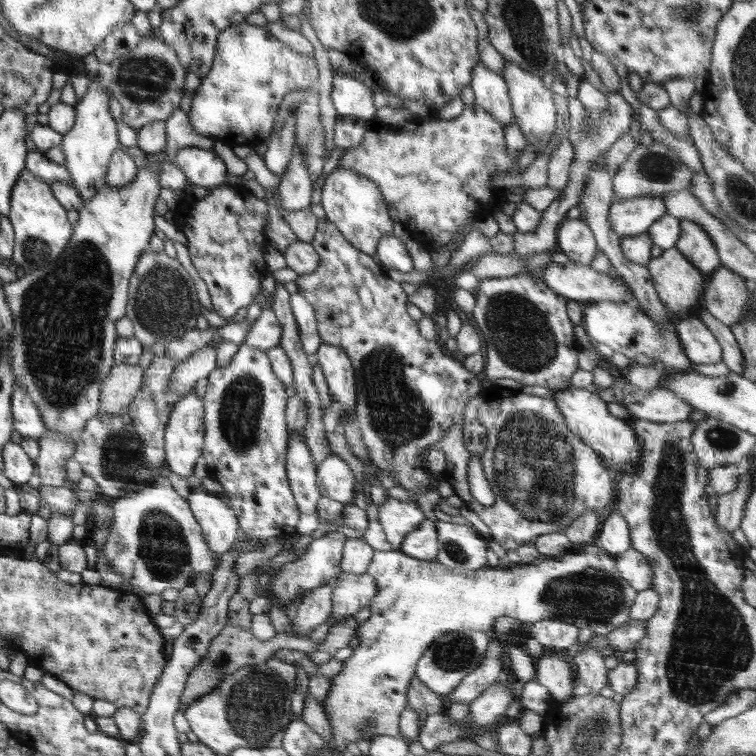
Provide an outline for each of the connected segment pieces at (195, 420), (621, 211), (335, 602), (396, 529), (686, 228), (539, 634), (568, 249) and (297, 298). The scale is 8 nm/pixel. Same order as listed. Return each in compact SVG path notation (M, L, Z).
M194 391L187 393L172 410L164 430L165 471L184 479L194 474L196 460L202 455L204 441L204 404Z
M638 197L624 202L614 200L607 213L612 232L626 237L647 232L653 222L666 214L666 207L663 197Z
M342 571L333 583L330 622L339 622L356 614L358 609L368 607L378 587L375 578L367 572L354 574Z
M387 497L378 507L378 520L388 542L398 551L404 538L424 522L424 512L414 503Z
M679 219L680 238L676 248L701 272L708 274L720 264L720 259L710 235L694 221Z
M544 619L531 623L531 637L543 646L550 646L558 650L567 649L572 644L577 644L577 626L568 624L563 620Z
M581 219L564 220L557 232L557 250L568 256L570 262L590 265L597 247L593 232Z
M298 292L291 295L289 303L296 319L303 349L308 356L314 355L323 343L317 329L314 307Z

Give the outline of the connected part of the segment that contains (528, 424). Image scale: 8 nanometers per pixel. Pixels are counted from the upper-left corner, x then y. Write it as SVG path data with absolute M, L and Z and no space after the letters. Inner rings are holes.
M495 384L481 388L480 393L468 402L462 416L462 425L452 426L435 446L445 454L447 466L444 480L452 485L463 504L478 514L490 529L493 540L506 551L514 551L523 544L532 543L534 538L542 534L564 531L564 528L582 513L594 509L602 510L612 498L610 470L603 466L600 456L590 446L570 432L562 414L558 412L556 402L552 402L552 397L530 396ZM472 422L482 424L488 431L487 448L480 456L480 463L495 496L491 506L478 503L468 487L470 452L466 450L462 438L463 425Z

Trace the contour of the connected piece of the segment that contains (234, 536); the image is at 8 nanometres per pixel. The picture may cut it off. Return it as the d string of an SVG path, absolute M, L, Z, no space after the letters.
M192 488L186 499L208 547L220 558L238 542L239 518L230 505L220 500L220 495L204 488Z

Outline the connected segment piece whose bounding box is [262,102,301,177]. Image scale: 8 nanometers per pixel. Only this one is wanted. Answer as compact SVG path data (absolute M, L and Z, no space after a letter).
M296 103L293 106L292 115L286 119L286 123L284 123L282 129L276 133L272 133L267 139L268 149L264 153L264 156L262 156L268 170L279 177L286 172L287 166L293 157L295 112L300 103Z

